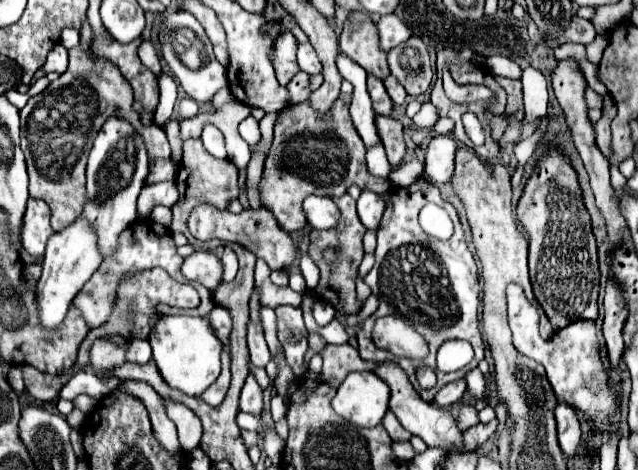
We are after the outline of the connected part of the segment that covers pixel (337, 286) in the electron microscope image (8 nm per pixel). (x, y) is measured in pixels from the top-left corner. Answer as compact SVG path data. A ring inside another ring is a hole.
M345 194L341 198L333 198L333 200L341 210L341 220L333 230L311 230L311 234L309 234L309 238L311 238L309 256L313 258L313 262L321 270L321 280L319 280L319 286L315 288L319 298L331 302L335 306L335 310L337 310L335 318L341 324L347 324L347 318L351 314L357 314L359 308L361 308L361 304L355 298L355 278L357 278L357 268L359 268L359 264L363 260L363 244L361 244L361 240L363 240L363 234L365 234L365 226L361 224L361 220L357 216L357 210L355 210L355 200L349 194ZM327 248L337 248L337 252L339 252L339 258L333 264L327 262L325 256L323 256L323 252Z

